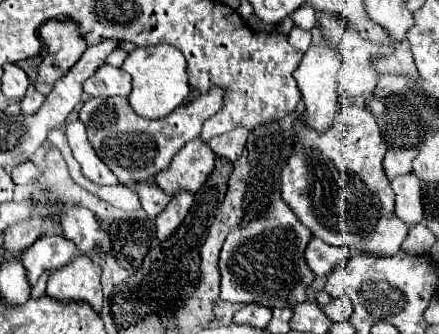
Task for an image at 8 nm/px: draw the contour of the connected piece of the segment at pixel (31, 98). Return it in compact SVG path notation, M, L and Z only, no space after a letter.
M29 85L25 97L21 99L21 113L23 115L33 115L33 111L37 111L43 101L45 101L45 97L33 85Z

